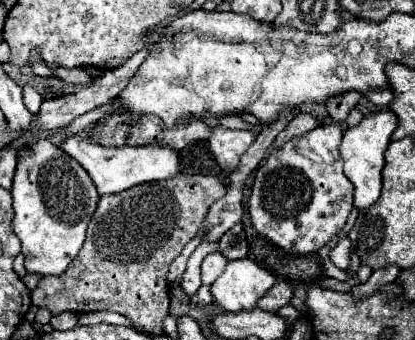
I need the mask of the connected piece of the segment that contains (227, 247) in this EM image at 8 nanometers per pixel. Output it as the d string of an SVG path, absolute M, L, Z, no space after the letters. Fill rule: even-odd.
M237 223L233 229L229 229L221 241L221 253L227 257L227 259L243 259L247 257L247 239L245 239L245 231L243 231L243 225Z

